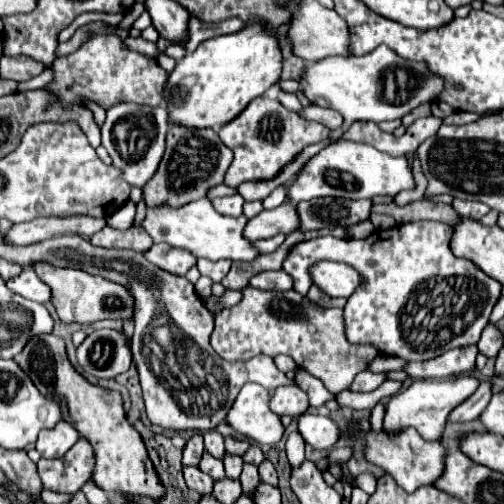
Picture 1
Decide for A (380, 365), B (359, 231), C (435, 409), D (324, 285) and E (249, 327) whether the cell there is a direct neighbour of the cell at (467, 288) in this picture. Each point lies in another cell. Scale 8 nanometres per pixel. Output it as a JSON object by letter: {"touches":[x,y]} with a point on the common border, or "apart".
{"A":{"touches":[392,356]},"B":{"touches":[360,239]},"C":"apart","D":{"touches":[337,262]},"E":{"touches":[349,341]}}

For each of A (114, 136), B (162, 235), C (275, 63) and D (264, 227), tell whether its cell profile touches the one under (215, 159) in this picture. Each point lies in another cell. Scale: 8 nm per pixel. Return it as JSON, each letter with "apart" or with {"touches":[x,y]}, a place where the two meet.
{"A":{"touches":[161,157]},"B":{"touches":[175,206]},"C":{"touches":[194,126]},"D":"apart"}

